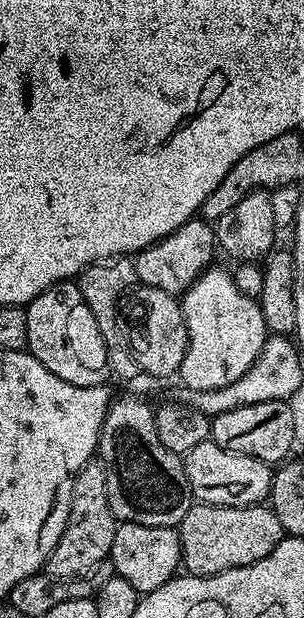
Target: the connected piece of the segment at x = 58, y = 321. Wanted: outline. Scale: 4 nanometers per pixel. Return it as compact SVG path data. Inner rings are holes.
M61 281L55 283L50 289L46 289L38 297L34 297L32 302L26 307L26 337L28 338L28 346L26 348L28 354L34 356L42 365L46 365L46 369L50 369L50 373L54 373L54 377L62 377L62 381L70 381L70 385L75 387L99 387L105 382L104 378L109 378L110 368L108 365L108 346L102 337L102 333L98 329L98 321L94 321L94 313L90 313L90 305L86 305L86 301L80 292L80 284L76 281Z

